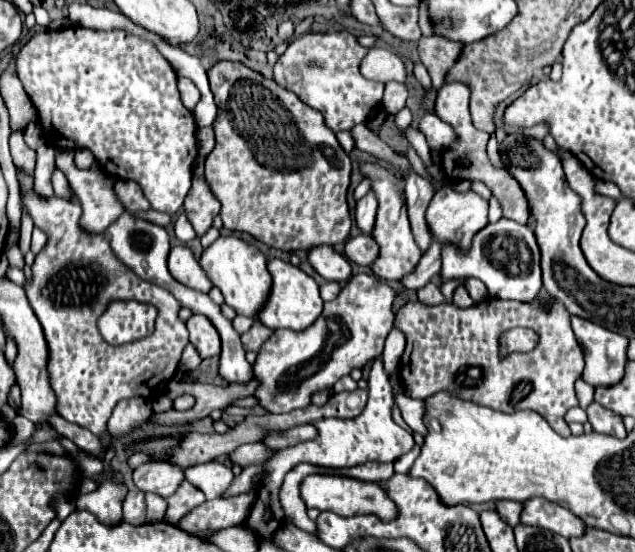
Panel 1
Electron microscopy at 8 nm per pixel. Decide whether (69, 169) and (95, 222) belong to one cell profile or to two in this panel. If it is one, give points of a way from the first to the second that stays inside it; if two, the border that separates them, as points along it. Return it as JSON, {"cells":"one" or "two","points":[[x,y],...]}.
{"cells":"one","points":[[85,196]]}

